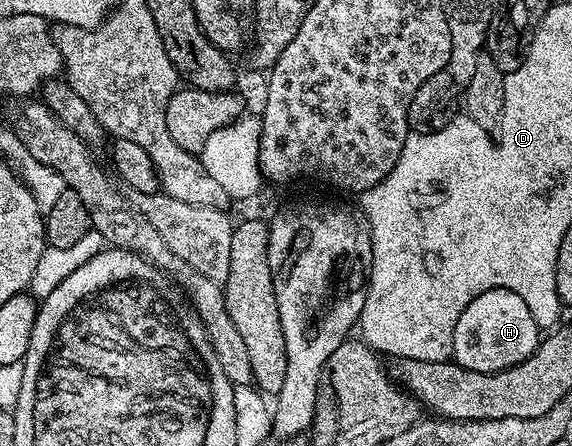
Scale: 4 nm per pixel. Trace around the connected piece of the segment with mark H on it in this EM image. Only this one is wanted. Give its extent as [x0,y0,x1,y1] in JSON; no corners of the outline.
[451,289,540,373]

